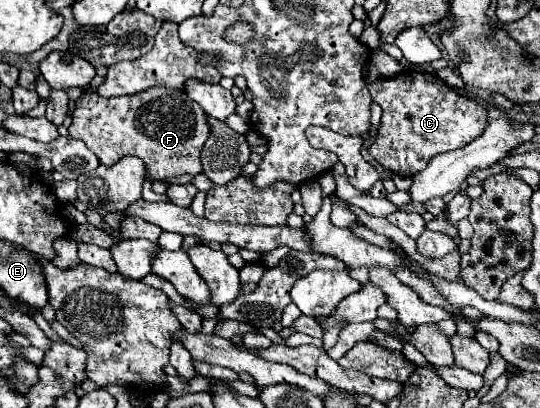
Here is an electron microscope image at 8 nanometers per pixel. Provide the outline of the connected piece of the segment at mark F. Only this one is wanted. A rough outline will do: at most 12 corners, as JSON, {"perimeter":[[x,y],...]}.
{"perimeter":[[175,88],[83,92],[69,136],[151,180],[203,172],[203,108]]}

